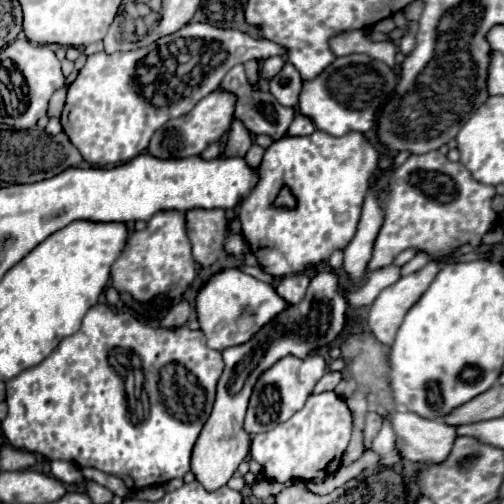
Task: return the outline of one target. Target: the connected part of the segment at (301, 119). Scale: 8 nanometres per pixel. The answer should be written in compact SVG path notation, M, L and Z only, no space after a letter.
M296 114L296 120L292 122L292 128L288 130L288 134L290 134L290 136L308 136L308 134L312 134L314 130L316 130L316 126L314 126L314 122L312 122L308 116Z

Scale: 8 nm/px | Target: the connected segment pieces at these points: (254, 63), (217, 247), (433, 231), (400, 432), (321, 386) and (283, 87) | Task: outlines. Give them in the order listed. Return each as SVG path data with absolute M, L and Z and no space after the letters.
M248 60L246 64L246 76L248 76L248 80L250 80L250 84L258 90L258 80L260 80L260 66L258 66L258 60Z
M222 208L188 210L186 232L192 244L194 260L200 266L208 268L222 254L222 246L226 238L226 212Z
M440 150L412 154L394 170L390 190L382 194L386 218L374 244L370 270L392 264L392 260L408 248L416 248L440 262L462 244L482 246L482 236L498 222L498 214L492 210L494 196L494 186L480 184L462 162L450 162Z
M394 412L390 418L396 434L396 450L402 460L442 464L458 438L456 428L412 412Z
M326 372L326 374L320 378L320 382L314 386L314 394L334 390L340 380L342 380L342 374L340 374L340 372Z
M286 62L282 70L268 80L268 90L280 104L294 108L302 90L302 76L290 62Z

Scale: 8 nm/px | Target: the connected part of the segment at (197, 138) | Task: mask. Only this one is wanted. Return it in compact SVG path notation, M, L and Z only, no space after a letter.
M216 88L208 96L204 96L188 114L174 118L166 122L160 130L154 132L148 152L156 158L188 158L188 156L198 156L202 154L212 142L218 142L224 132L230 128L230 122L234 118L236 110L236 94Z

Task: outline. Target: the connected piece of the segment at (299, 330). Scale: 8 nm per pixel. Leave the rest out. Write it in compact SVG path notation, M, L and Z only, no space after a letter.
M320 270L312 278L308 292L300 304L290 306L282 314L278 314L272 322L268 322L250 342L240 344L236 348L228 348L222 352L224 356L224 374L218 382L216 402L212 408L210 418L206 420L194 450L192 450L192 462L190 468L194 472L194 478L208 490L214 492L232 478L232 474L238 470L240 462L250 452L250 436L244 432L244 414L248 406L248 398L252 392L252 386L256 384L260 372L268 370L276 360L284 358L286 354L294 356L308 356L312 350L328 346L344 326L344 314L348 302L338 294L338 274L332 270Z

